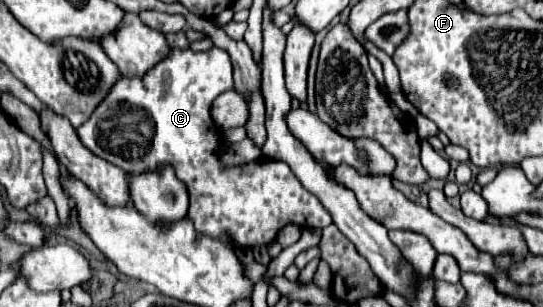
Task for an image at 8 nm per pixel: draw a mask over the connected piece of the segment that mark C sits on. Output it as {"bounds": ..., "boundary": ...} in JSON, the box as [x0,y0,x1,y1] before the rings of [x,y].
{"bounds":[77,47,331,249],"boundary":[[[211,47],[203,53],[193,53],[191,49],[171,49],[169,57],[153,67],[145,77],[121,77],[113,85],[109,97],[95,109],[93,117],[77,129],[81,143],[97,157],[121,167],[125,173],[151,173],[159,167],[173,167],[179,181],[185,183],[189,191],[189,213],[187,217],[195,225],[197,237],[229,237],[235,247],[253,249],[257,245],[269,245],[281,227],[287,223],[327,227],[331,225],[329,211],[321,201],[301,187],[293,177],[289,165],[283,161],[251,161],[245,165],[223,167],[219,159],[221,133],[211,119],[211,103],[223,91],[233,89],[233,67],[229,55],[223,49]]]}

